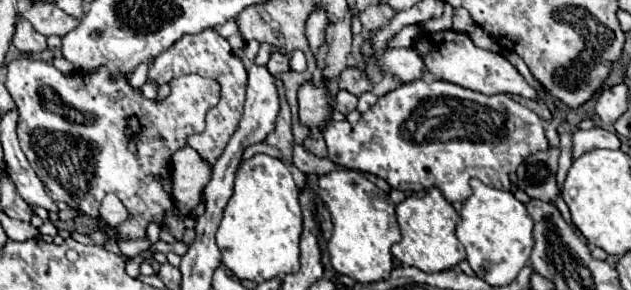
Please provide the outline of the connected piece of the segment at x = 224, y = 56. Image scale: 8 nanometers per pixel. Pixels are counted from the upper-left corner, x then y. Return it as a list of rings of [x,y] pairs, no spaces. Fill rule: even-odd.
[[[209,28],[209,30],[181,38],[169,50],[165,50],[159,58],[155,58],[149,70],[149,80],[163,84],[189,72],[213,78],[221,86],[221,100],[213,110],[209,110],[205,130],[201,134],[193,134],[193,138],[189,138],[187,142],[191,148],[195,148],[201,154],[201,158],[205,158],[209,164],[215,164],[215,160],[223,154],[233,130],[237,128],[237,122],[241,120],[241,110],[245,102],[245,86],[247,86],[247,70],[243,62],[231,54],[229,42],[223,36],[219,36],[213,28]]]

